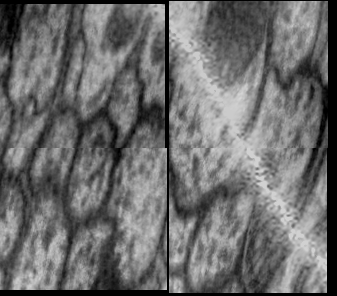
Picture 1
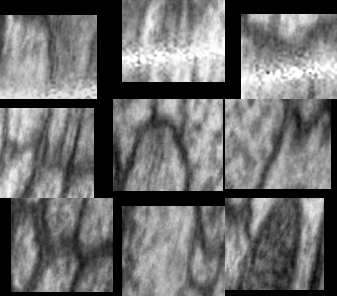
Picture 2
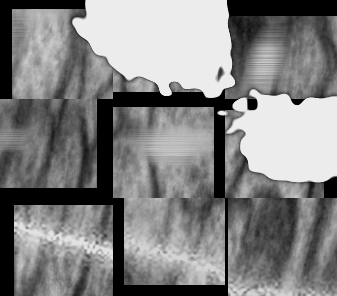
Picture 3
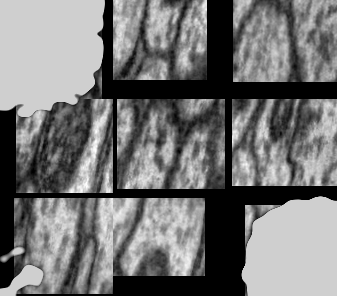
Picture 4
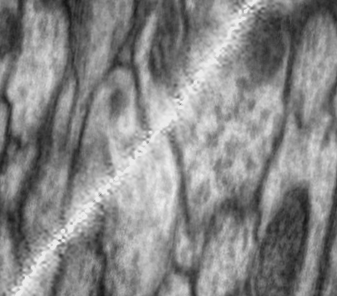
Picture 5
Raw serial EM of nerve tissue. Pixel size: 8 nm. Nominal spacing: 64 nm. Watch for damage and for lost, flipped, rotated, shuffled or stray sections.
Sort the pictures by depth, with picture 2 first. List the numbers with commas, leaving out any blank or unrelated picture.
2, 5, 3, 4, 1

